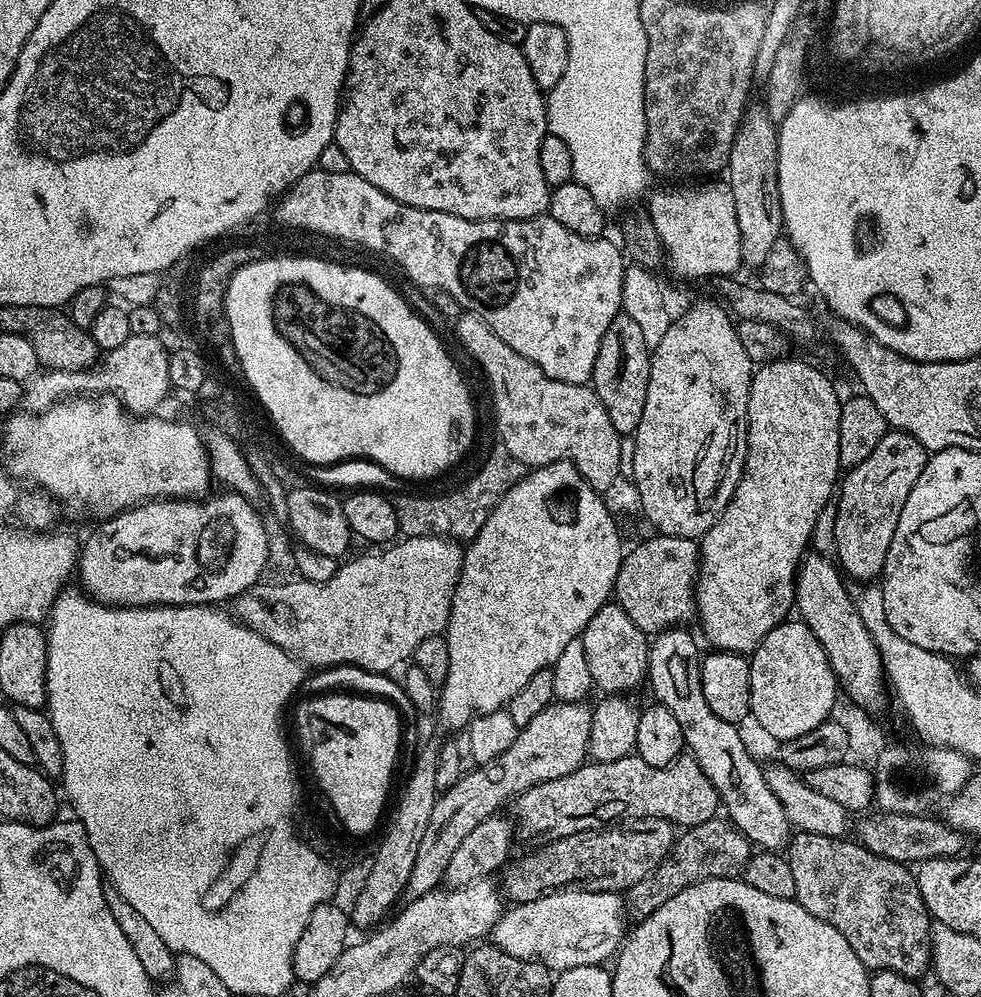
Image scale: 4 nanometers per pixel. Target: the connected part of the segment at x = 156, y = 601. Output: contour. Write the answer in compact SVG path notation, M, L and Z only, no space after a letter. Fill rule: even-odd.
M229 490L222 491L221 496L209 495L197 502L192 498L165 498L162 500L150 500L141 502L134 508L128 508L117 516L109 516L88 536L88 541L83 541L78 552L78 576L80 572L79 587L93 600L99 600L101 604L123 606L125 608L150 608L153 606L187 606L199 604L201 606L216 606L219 600L231 601L241 596L248 588L261 583L264 567L268 564L268 532L264 529L264 520L256 513L257 505L239 493Z

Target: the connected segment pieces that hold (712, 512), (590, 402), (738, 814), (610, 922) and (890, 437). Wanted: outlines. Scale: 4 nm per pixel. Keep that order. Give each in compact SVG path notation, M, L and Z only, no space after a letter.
M719 299L700 300L693 308L688 308L684 313L677 315L672 325L662 337L662 342L651 349L652 365L650 366L650 382L646 386L646 406L642 409L642 422L638 422L632 444L632 480L636 483L636 492L640 495L640 504L648 515L648 520L653 524L657 533L665 536L681 536L696 540L704 537L714 526L724 508L730 502L734 490L740 481L740 473L744 471L744 458L742 446L748 443L748 399L750 398L750 386L752 385L752 373L754 361L750 354L746 354L742 346L742 338L738 338L738 330L734 323L734 317Z
M463 311L454 321L456 336L460 344L480 363L482 371L488 375L488 384L492 387L492 404L496 407L496 428L500 431L503 451L510 453L514 459L529 469L540 468L543 464L571 460L576 469L594 486L597 492L607 493L607 488L620 476L620 443L622 437L614 430L614 422L610 422L610 414L606 414L606 406L598 398L598 394L588 384L571 384L560 382L558 378L550 378L530 358L524 358L518 350L514 350L486 326L482 317L475 312Z
M684 626L665 628L651 637L648 645L647 683L652 683L655 699L682 726L684 747L702 766L702 772L720 795L720 803L727 819L757 849L780 850L789 843L794 829L782 810L782 802L770 790L765 769L748 753L744 740L740 737L740 728L726 722L710 710L706 703L706 694L702 694L702 674L700 662L702 651L696 645L694 637Z
M557 890L509 907L492 927L490 940L506 954L536 960L556 974L574 966L603 965L619 953L626 939L624 912L626 916L626 900L618 892Z
M890 430L882 442L874 446L870 458L843 477L835 501L837 518L833 538L835 559L847 575L849 572L856 580L872 582L883 573L902 506L906 506L906 498L910 490L914 490L914 482L918 482L918 474L922 474L929 455L928 449L918 442L918 438L908 432Z

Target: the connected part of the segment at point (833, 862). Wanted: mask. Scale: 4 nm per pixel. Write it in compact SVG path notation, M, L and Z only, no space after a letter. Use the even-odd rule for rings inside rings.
M797 831L791 837L786 855L790 862L790 871L794 874L796 900L806 910L810 910L814 918L830 922L830 926L834 926L834 930L838 930L838 934L842 934L842 938L850 942L850 950L858 954L865 968L873 973L897 972L906 978L919 981L920 975L924 971L926 973L929 971L932 962L930 933L934 921L924 905L913 869L890 858L882 858L866 850L858 842L849 840L801 831Z

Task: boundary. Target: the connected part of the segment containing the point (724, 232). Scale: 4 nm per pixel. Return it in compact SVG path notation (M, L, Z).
M712 178L707 182L664 187L668 188L660 188L647 197L646 210L660 235L667 263L672 263L673 270L688 280L704 280L707 276L728 278L736 274L742 268L742 250L730 186L723 179Z

